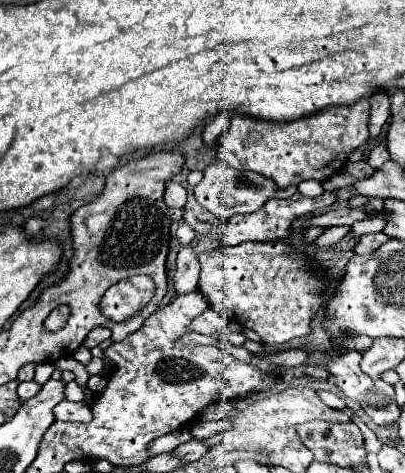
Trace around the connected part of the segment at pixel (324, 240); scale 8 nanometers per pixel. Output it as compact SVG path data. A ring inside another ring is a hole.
M328 227L328 229L324 229L324 233L314 241L314 247L316 247L316 249L334 247L348 231L350 231L350 227Z

